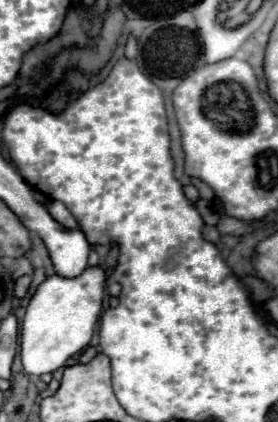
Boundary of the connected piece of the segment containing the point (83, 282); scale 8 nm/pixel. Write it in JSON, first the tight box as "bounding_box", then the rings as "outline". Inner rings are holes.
{"bounding_box":[20,266,106,376],"outline":[[[94,266],[72,280],[64,280],[54,274],[36,288],[22,320],[20,358],[26,374],[40,376],[46,372],[56,372],[68,358],[88,348],[102,310],[104,286],[106,274],[100,266]]]}

